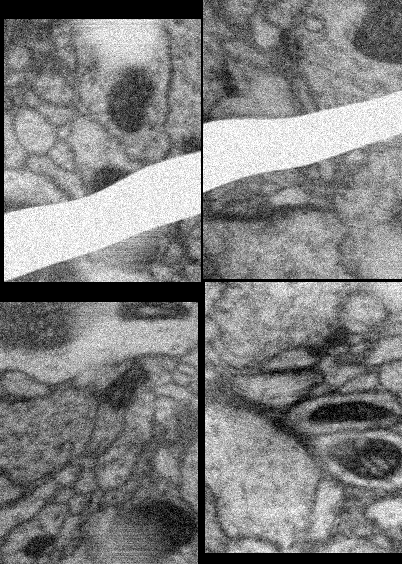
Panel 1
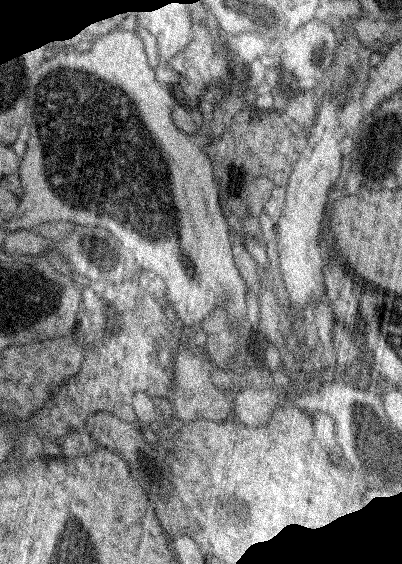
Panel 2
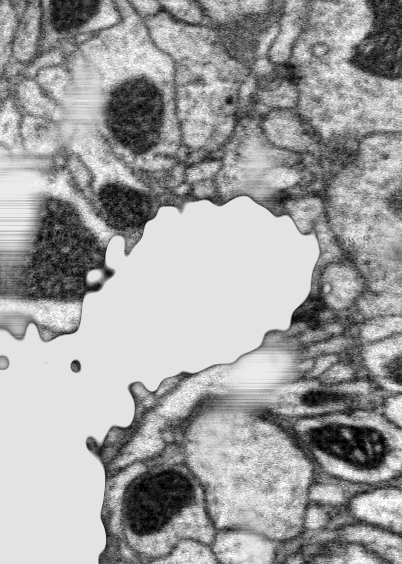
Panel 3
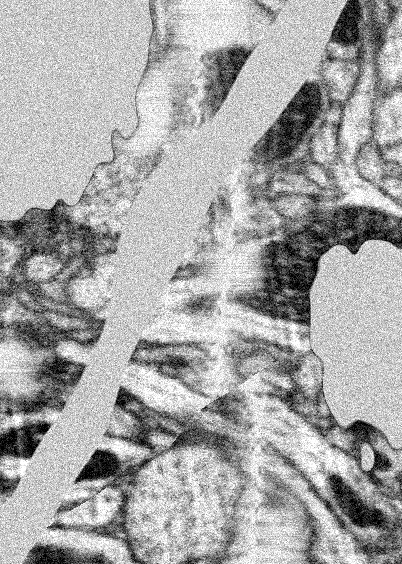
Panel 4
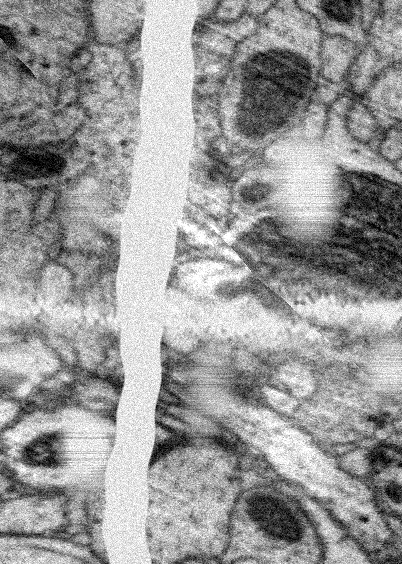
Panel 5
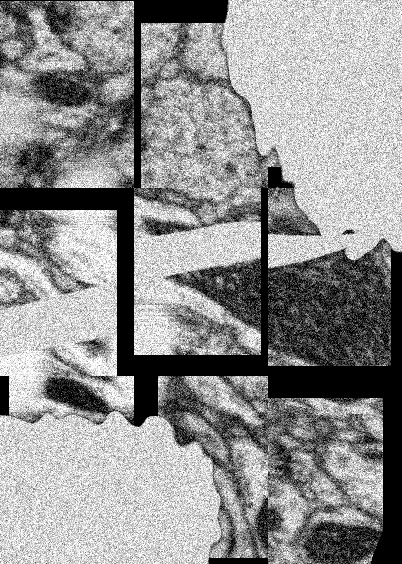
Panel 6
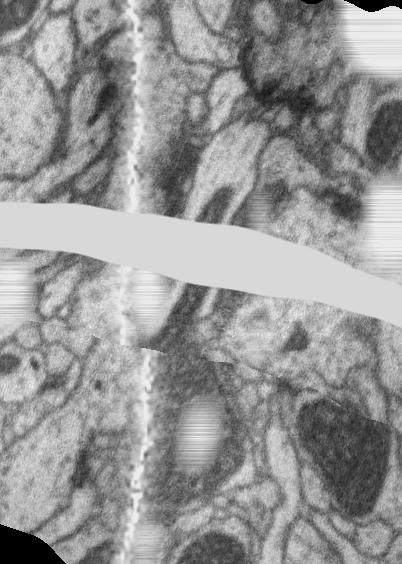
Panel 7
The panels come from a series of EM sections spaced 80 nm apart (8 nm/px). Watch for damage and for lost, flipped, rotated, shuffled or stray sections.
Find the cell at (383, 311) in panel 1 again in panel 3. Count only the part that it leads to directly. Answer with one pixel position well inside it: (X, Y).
(340, 287)

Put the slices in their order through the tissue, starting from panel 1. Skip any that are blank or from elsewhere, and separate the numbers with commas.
1, 3, 2, 5, 4, 6, 7

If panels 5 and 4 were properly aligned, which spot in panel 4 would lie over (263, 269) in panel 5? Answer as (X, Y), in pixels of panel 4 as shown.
(276, 295)

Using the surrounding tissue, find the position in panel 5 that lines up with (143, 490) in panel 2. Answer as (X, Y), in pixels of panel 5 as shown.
(31, 150)

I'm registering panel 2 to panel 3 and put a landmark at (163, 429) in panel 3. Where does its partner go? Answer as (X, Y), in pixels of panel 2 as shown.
(316, 183)

